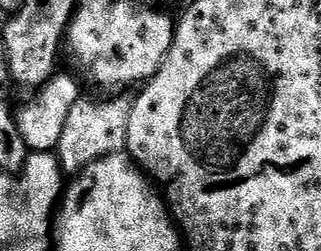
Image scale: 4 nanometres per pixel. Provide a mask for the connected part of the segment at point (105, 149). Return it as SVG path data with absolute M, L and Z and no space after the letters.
M124 96L109 97L112 98L109 102L81 100L74 104L74 108L70 108L70 116L66 116L66 128L62 128L61 139L54 151L65 175L75 176L90 164L111 154L121 153L127 147L133 99L120 97Z

